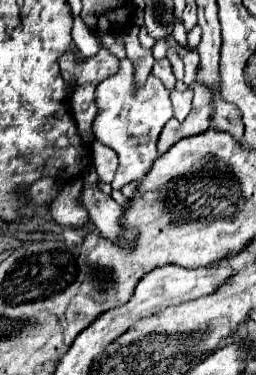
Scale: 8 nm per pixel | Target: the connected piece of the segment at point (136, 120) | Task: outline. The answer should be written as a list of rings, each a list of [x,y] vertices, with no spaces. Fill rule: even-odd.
[[[125,58],[121,60],[119,72],[97,86],[95,106],[97,106],[97,116],[93,120],[93,134],[101,144],[107,144],[119,156],[117,174],[111,186],[119,190],[127,182],[139,182],[149,172],[153,160],[159,156],[155,142],[165,122],[173,116],[169,90],[163,86],[159,78],[151,74],[147,84],[139,92],[133,92],[133,64]]]

